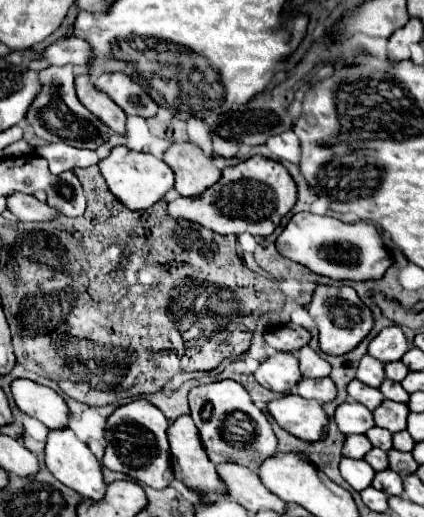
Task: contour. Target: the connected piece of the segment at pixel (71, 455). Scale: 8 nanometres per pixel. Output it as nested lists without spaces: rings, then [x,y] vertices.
[[[70,427],[62,429],[50,429],[46,447],[44,447],[44,457],[46,457],[46,467],[68,487],[78,491],[82,497],[88,499],[102,499],[106,491],[106,483],[102,481],[102,467],[94,453],[86,447],[84,441],[76,437],[76,433]]]

